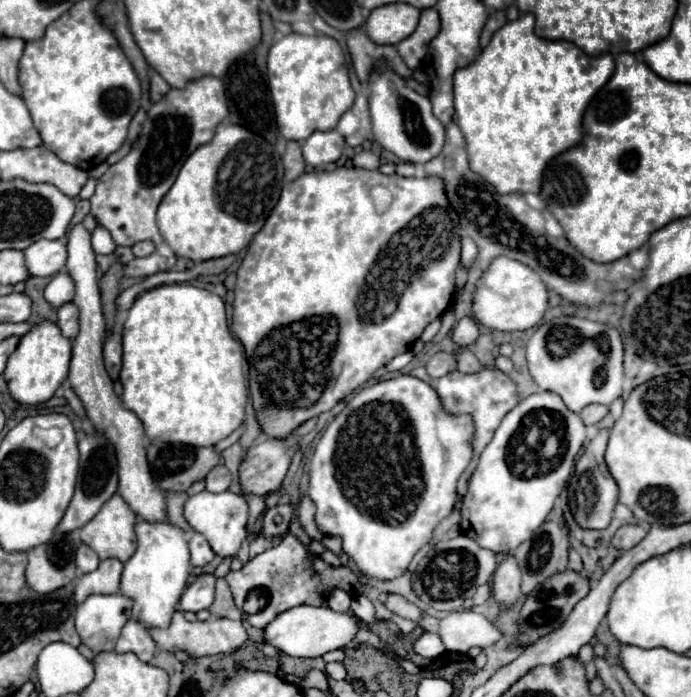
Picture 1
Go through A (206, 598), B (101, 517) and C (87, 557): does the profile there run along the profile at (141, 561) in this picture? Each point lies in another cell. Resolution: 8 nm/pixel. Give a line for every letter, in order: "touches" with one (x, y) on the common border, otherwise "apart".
A: touches (182, 594)
B: touches (136, 542)
C: apart

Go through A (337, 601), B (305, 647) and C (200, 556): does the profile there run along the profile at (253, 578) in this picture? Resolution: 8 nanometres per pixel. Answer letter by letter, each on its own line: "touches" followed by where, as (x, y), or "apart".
A: touches (335, 589)
B: touches (292, 608)
C: apart

